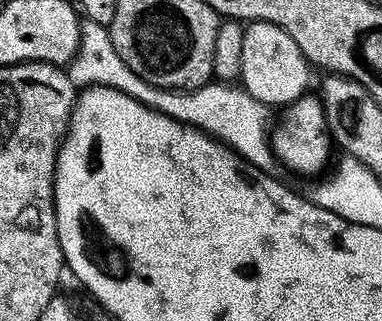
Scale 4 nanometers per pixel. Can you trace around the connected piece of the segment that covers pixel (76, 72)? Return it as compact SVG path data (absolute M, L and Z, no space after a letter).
M87 20L80 24L80 47L66 67L68 79L77 88L89 86L109 86L115 90L126 92L142 104L151 106L153 110L160 110L174 120L184 122L188 126L195 126L197 130L216 138L219 142L229 146L235 154L240 155L251 166L267 171L268 165L273 165L274 155L270 145L270 121L268 122L269 107L263 106L247 90L236 84L225 84L213 80L197 90L163 90L157 86L146 84L130 67L126 60L114 52L112 37L108 35L108 27L94 24Z

